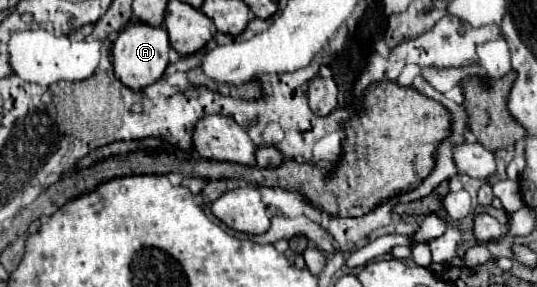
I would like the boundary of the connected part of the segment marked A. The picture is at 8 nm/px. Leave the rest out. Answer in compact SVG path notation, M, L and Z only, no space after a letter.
M130 22L122 32L118 32L116 42L112 44L112 64L114 74L120 78L122 84L126 84L132 90L142 90L156 80L162 78L166 66L168 66L168 32L166 28L154 28L144 22Z

